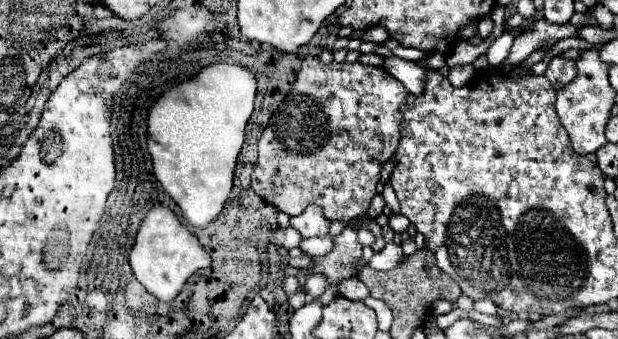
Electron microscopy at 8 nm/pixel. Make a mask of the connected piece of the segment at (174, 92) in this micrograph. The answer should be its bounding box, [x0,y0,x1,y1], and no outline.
[146,63,256,227]

